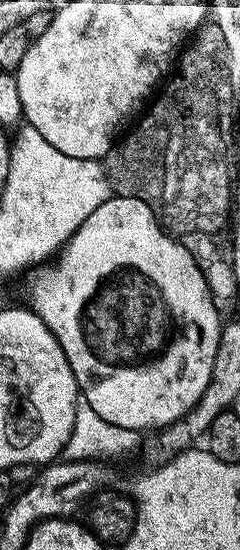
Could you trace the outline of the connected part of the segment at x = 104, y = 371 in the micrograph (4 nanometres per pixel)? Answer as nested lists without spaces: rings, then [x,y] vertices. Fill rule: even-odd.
[[[111,195],[99,207],[95,207],[95,211],[87,215],[87,219],[83,219],[79,231],[71,235],[71,239],[61,248],[60,253],[28,274],[28,277],[30,276],[28,308],[32,309],[35,315],[39,315],[39,319],[47,323],[51,335],[59,339],[59,347],[63,347],[63,355],[67,355],[67,363],[71,363],[71,371],[77,380],[80,396],[91,407],[91,411],[99,415],[99,419],[107,419],[107,423],[115,423],[115,427],[124,429],[160,431],[166,425],[185,418],[193,410],[195,403],[199,403],[203,391],[207,391],[207,383],[215,367],[223,317],[217,312],[213,296],[207,287],[207,279],[203,279],[203,271],[199,271],[197,262],[197,258],[186,245],[181,244],[177,238],[169,236],[147,202],[134,197]]]

